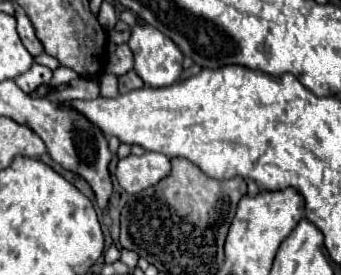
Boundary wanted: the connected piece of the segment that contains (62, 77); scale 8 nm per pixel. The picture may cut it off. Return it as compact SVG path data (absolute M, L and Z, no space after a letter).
M59 66L55 72L53 72L53 78L51 78L51 86L59 86L59 84L69 84L71 80L79 80L81 76L71 70L71 68L65 68L65 66Z

